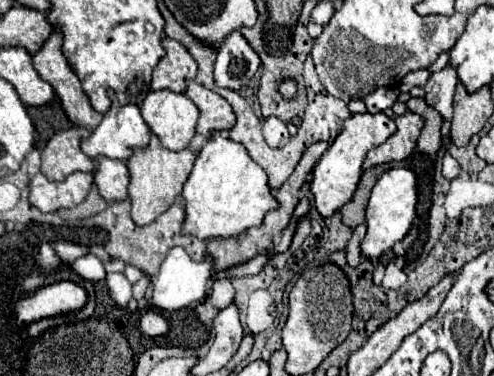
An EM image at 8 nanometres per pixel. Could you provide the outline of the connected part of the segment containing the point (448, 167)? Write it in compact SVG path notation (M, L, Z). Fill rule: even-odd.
M445 154L445 158L443 158L443 176L447 180L455 180L459 174L461 174L459 162L455 158L451 158L449 154Z

